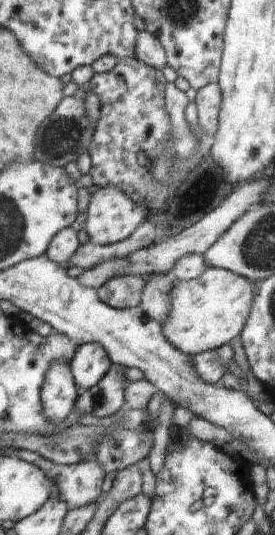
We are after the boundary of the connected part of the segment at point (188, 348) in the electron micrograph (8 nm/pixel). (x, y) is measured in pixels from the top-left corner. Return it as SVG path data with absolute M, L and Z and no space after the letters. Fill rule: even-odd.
M209 268L197 278L174 280L168 318L162 321L165 339L187 355L216 350L240 335L254 296L252 281L223 268Z

